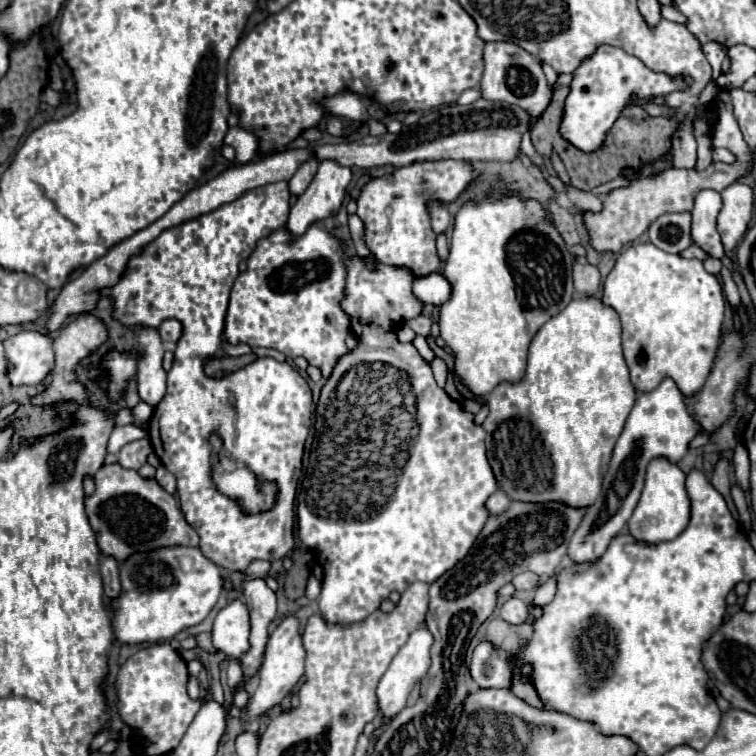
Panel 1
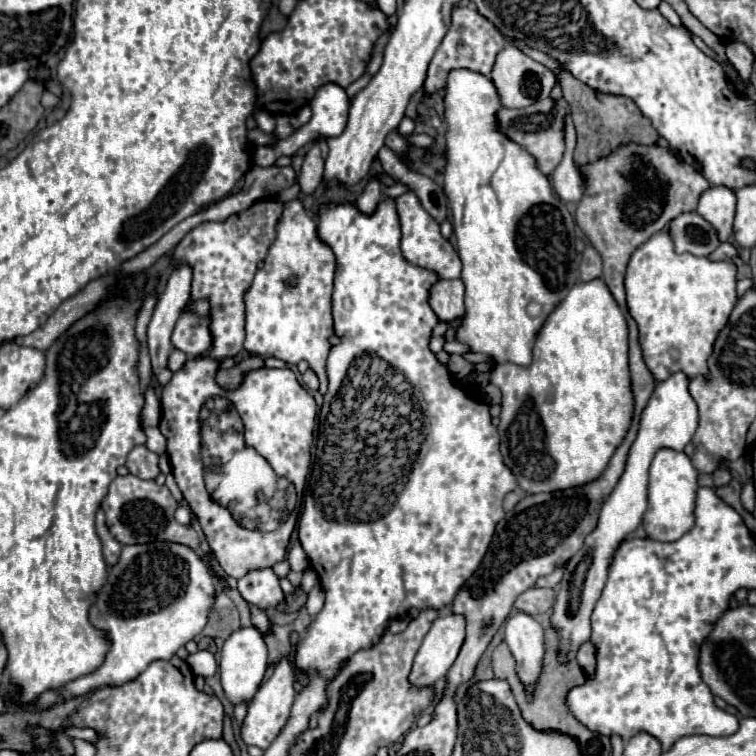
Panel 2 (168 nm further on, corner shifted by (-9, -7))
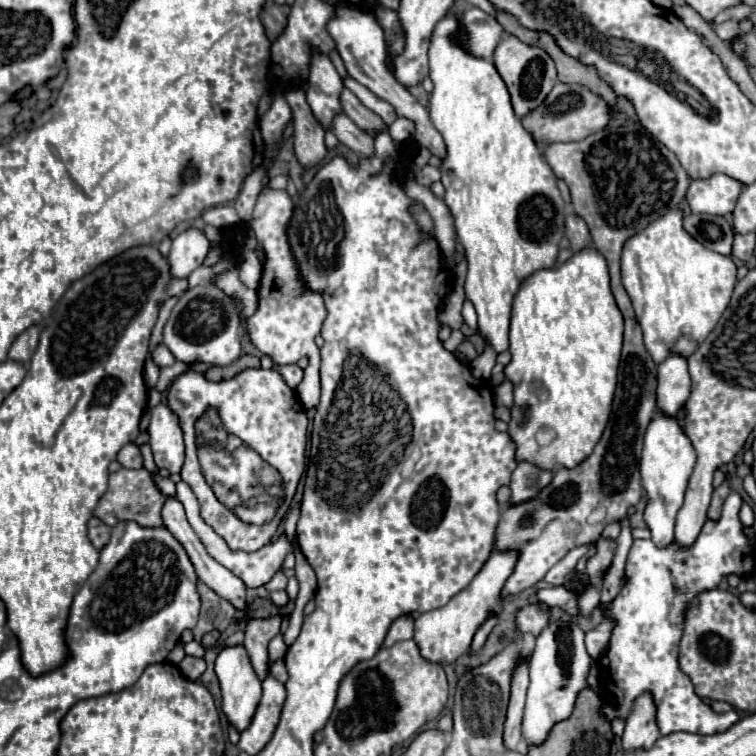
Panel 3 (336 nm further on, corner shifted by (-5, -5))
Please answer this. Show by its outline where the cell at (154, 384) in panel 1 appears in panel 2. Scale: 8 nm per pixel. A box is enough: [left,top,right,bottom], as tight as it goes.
[148,266,192,386]

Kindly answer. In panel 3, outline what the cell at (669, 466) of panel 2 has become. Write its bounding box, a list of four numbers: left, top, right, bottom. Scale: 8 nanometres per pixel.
[640,412,694,548]

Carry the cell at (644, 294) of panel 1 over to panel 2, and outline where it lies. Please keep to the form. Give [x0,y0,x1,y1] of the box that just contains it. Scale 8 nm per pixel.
[626,230,738,382]

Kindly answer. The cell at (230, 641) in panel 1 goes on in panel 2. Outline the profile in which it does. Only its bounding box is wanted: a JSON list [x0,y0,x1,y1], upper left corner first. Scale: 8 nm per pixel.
[218,626,268,706]

